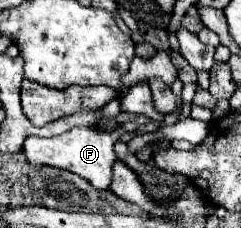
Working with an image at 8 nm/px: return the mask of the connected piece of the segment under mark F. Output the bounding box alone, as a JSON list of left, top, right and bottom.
[23,114,153,190]

